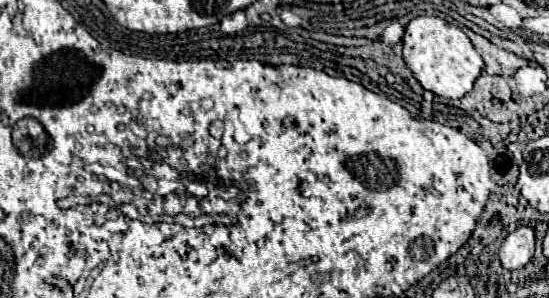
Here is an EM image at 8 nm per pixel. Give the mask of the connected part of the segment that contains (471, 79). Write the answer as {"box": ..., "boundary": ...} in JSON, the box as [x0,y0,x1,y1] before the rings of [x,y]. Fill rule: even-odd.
{"box":[403,16,483,98],"boundary":[[[417,16],[407,24],[403,36],[403,58],[419,84],[443,98],[463,98],[471,92],[483,70],[483,58],[475,52],[467,34],[439,16]]]}

